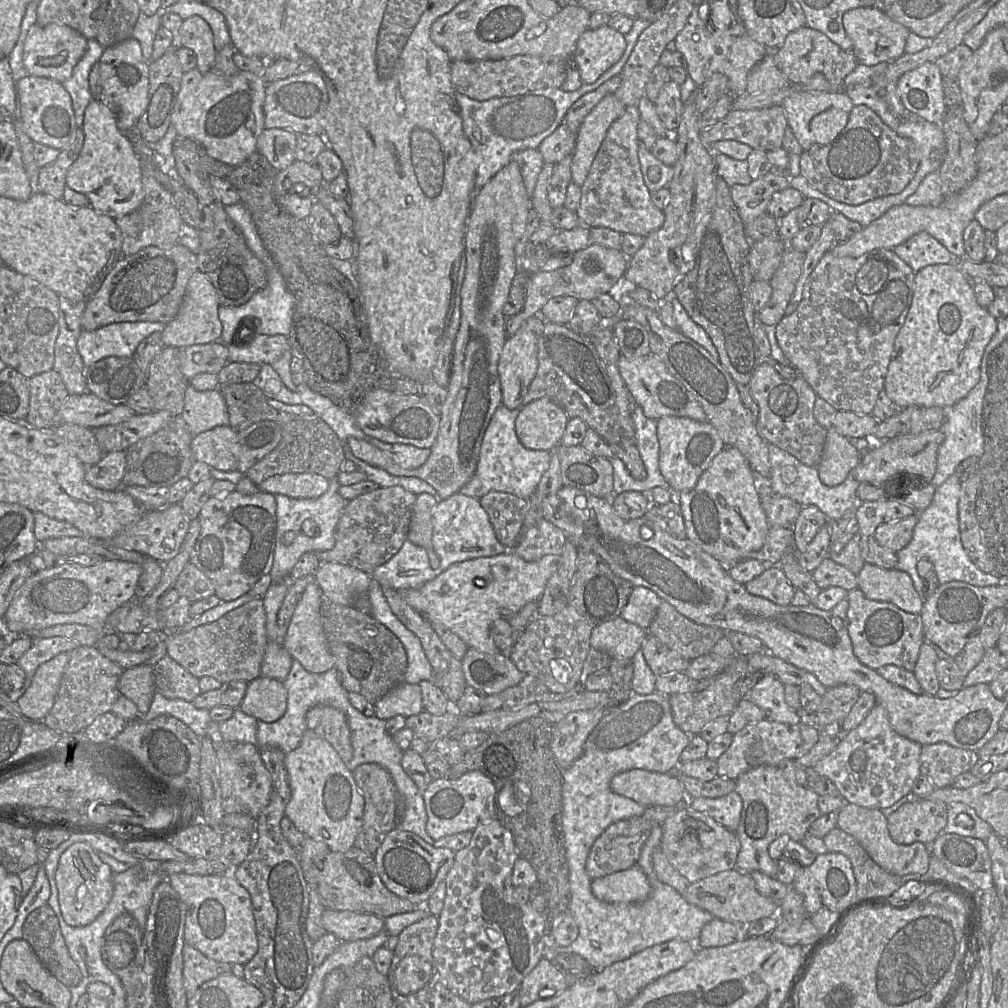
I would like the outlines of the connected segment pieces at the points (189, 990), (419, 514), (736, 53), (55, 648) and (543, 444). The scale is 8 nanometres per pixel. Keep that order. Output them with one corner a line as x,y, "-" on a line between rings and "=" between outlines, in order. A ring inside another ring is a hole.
187,943
182,954
182,979
187,998
192,997
203,983
220,975
232,974
232,964
210,959
=
429,493
417,495
407,534
409,541
426,550
432,569
437,569
440,565
439,556
434,551
432,544
432,509
438,501
437,496
=
702,1
694,5
693,10
679,34
674,39
675,51
680,52
687,62
687,75
700,87
713,74
722,73
728,78
730,95
733,97
746,93
747,78
750,71
764,58
769,49
763,44
751,39
748,35
736,36
730,32
730,28
717,22
713,14
710,13
710,7
=
64,637
33,639
31,647
17,661
25,672
24,684
19,690
9,694
8,699
16,702
23,695
41,664
62,652
70,652
79,646
81,646
79,642
=
540,398
520,408
515,432
527,449
553,451
560,444
568,420
559,405
548,398

